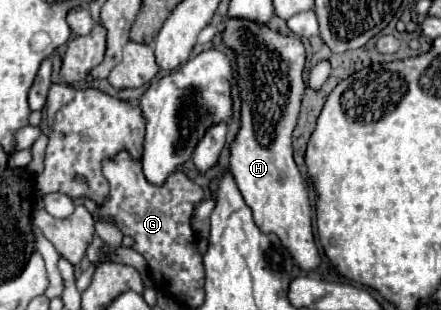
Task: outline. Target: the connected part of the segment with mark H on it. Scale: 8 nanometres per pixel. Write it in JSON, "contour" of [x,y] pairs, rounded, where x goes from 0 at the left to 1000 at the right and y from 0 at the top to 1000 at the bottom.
{"contour":[[[512,55],[503,139],[535,177],[540,300],[544,300],[544,416],[522,474],[522,545],[535,597],[571,674],[580,726],[599,752],[626,752],[658,803],[680,868],[707,874],[726,829],[707,758],[707,687],[694,590],[667,526],[662,423],[676,397],[694,268],[685,248],[694,158],[685,126],[639,113],[599,74],[544,55]]]}

